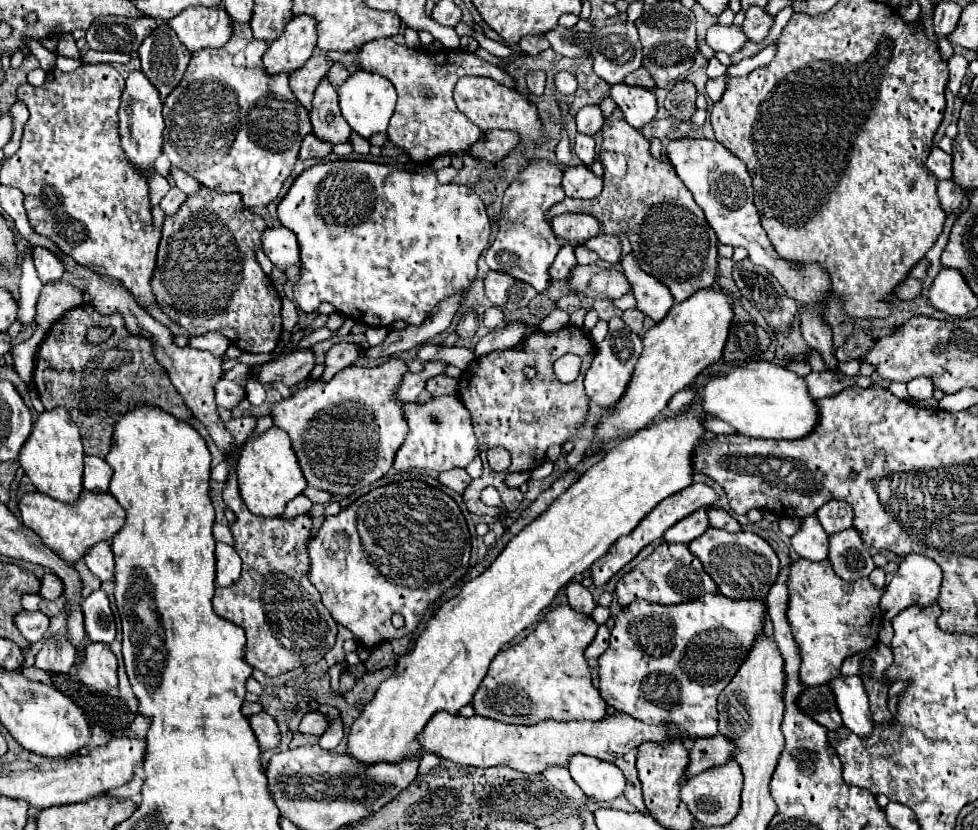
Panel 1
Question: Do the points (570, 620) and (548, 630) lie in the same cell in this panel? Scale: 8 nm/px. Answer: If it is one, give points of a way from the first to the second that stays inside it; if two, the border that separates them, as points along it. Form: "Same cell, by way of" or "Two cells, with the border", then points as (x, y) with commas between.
Same cell, by way of (558, 625)

